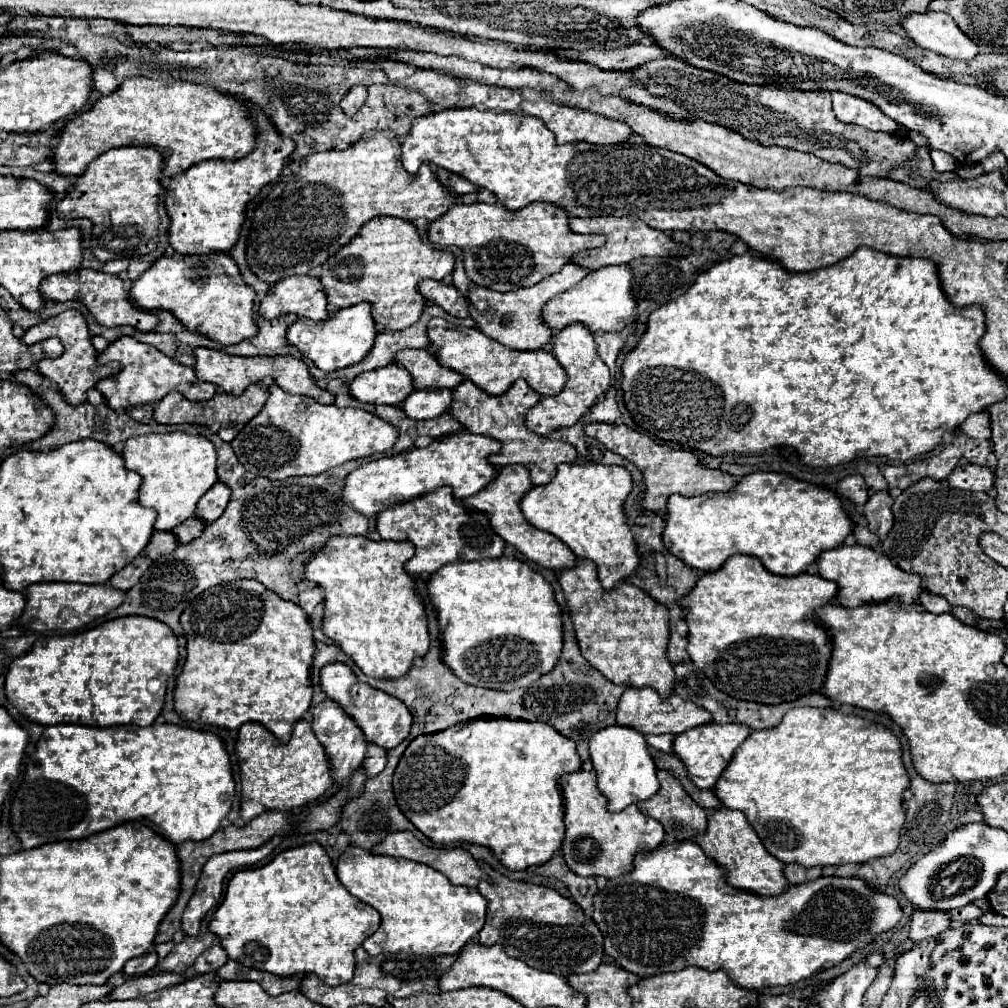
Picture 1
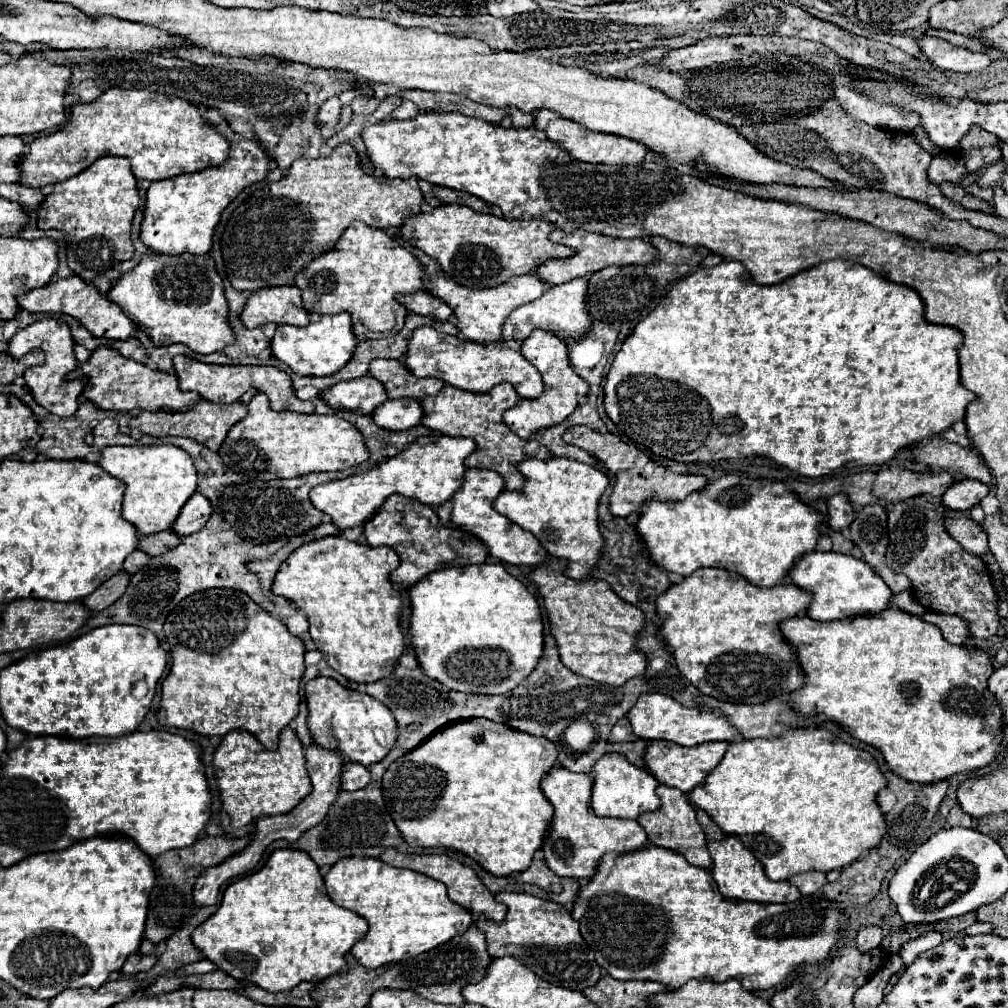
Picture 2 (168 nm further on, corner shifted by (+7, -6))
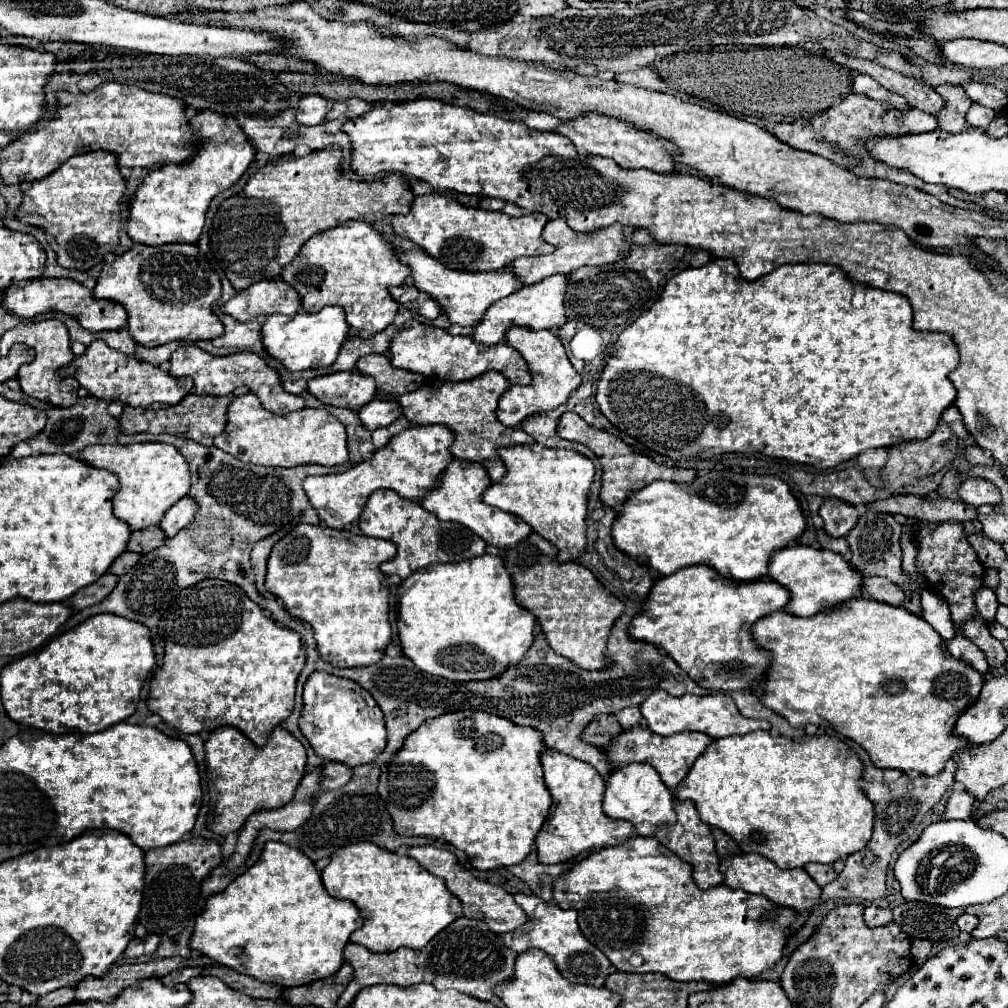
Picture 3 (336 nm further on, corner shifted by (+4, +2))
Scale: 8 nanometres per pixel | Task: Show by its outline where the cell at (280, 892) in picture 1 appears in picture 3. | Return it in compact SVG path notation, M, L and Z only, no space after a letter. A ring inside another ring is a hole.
M268 841L260 859L250 869L238 875L224 891L206 899L206 907L194 923L190 947L224 967L264 983L278 983L286 989L334 975L344 963L344 947L348 945L352 931L360 927L362 917L354 903L330 897L322 887L314 863L310 863L302 851L294 851L294 847L278 841Z

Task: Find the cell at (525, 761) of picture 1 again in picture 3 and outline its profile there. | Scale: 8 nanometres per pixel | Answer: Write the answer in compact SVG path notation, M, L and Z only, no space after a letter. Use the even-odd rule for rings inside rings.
M470 709L446 713L426 719L404 739L404 745L382 769L378 793L386 803L398 835L444 839L464 851L472 867L480 871L516 865L530 853L552 805L540 767L542 749L544 743L538 731L518 727L504 717Z

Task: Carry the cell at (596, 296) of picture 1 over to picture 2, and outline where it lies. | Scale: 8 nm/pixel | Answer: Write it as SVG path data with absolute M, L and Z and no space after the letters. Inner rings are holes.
M579 277L573 281L567 281L563 285L551 287L547 293L541 295L541 299L535 299L535 303L527 303L523 307L517 307L507 323L503 325L503 339L517 339L525 341L533 329L547 329L555 333L561 339L581 339L589 333L593 319L587 311L587 289L589 289L589 277Z

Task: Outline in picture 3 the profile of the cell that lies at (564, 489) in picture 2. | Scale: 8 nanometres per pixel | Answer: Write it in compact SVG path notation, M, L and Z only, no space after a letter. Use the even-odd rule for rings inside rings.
M538 443L500 447L498 455L506 465L506 475L484 491L482 495L484 503L498 507L502 511L508 511L520 517L524 523L528 523L532 531L542 535L546 541L550 541L558 549L558 561L562 563L570 559L576 561L578 555L582 555L582 547L586 547L586 503L588 503L588 489L594 481L594 463L576 451L548 449Z

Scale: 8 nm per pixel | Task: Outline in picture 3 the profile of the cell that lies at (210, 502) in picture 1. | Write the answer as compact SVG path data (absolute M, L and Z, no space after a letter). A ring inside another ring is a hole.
M184 497L178 503L174 503L170 507L170 511L166 511L166 515L158 523L158 527L164 531L166 537L172 537L172 535L176 535L180 529L184 529L192 521L194 513L196 513L194 501L190 497Z

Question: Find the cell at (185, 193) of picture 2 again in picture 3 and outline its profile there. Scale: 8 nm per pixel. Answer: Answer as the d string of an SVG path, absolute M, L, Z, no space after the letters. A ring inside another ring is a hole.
M200 111L192 117L190 125L199 134L198 144L204 144L196 157L152 169L130 199L126 233L136 243L196 243L202 233L212 197L232 187L254 161L256 151L234 119L214 111Z

